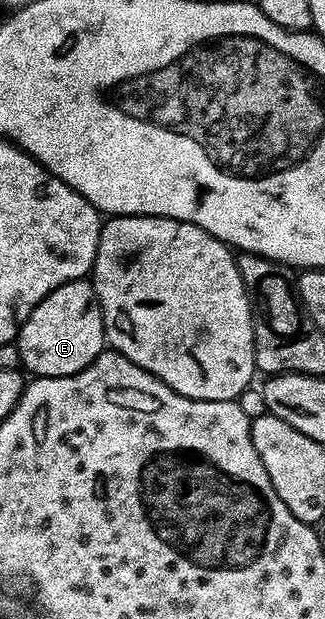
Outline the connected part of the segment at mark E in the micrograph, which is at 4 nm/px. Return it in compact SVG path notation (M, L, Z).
M89 280L69 281L39 303L18 329L16 344L22 369L34 377L63 377L79 373L97 359L107 344L102 308Z

